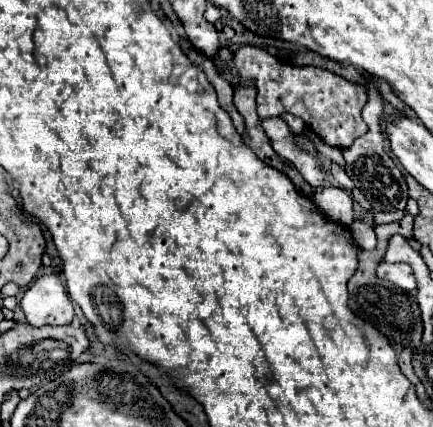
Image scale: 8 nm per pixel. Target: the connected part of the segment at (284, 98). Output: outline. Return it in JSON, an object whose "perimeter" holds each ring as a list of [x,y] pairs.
{"perimeter":[[[228,45],[218,51],[218,59],[224,65],[234,65],[238,71],[240,83],[254,83],[258,91],[258,115],[260,119],[266,117],[280,117],[284,113],[292,113],[300,117],[324,143],[346,149],[354,143],[354,139],[366,133],[366,123],[362,121],[362,107],[366,103],[366,91],[360,83],[346,81],[326,69],[318,67],[294,67],[288,61],[280,61],[268,51],[242,45],[240,49],[232,51]]]}

